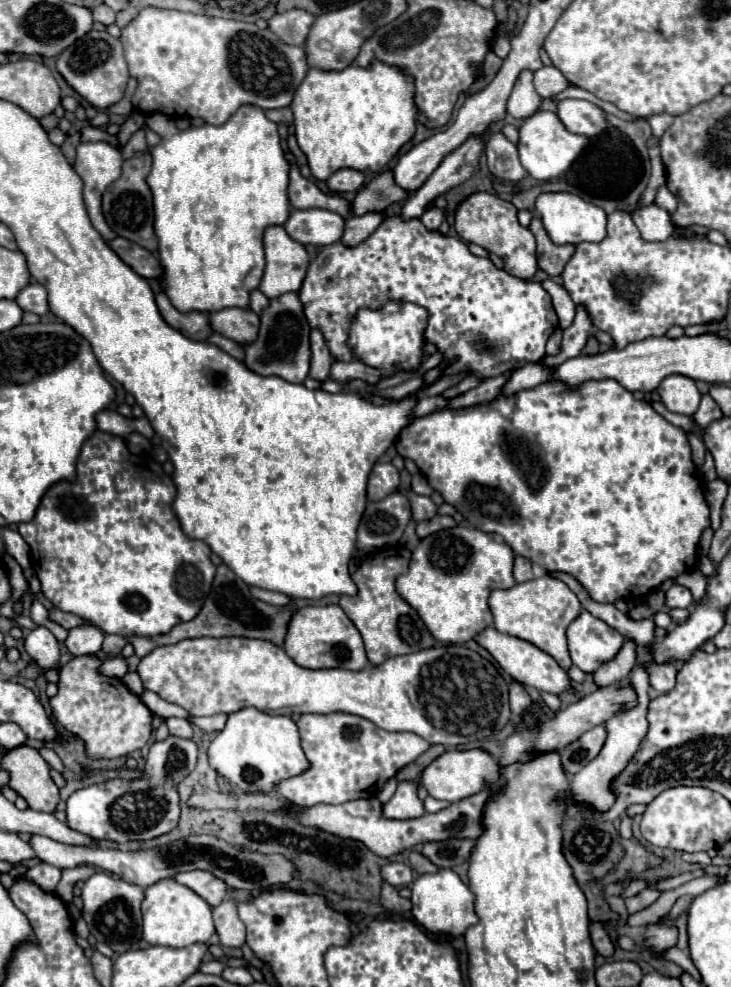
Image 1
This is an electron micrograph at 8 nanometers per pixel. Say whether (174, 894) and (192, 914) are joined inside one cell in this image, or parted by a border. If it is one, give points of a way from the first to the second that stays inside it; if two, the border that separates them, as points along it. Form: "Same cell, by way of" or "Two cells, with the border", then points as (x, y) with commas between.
Same cell, by way of (188, 902)

